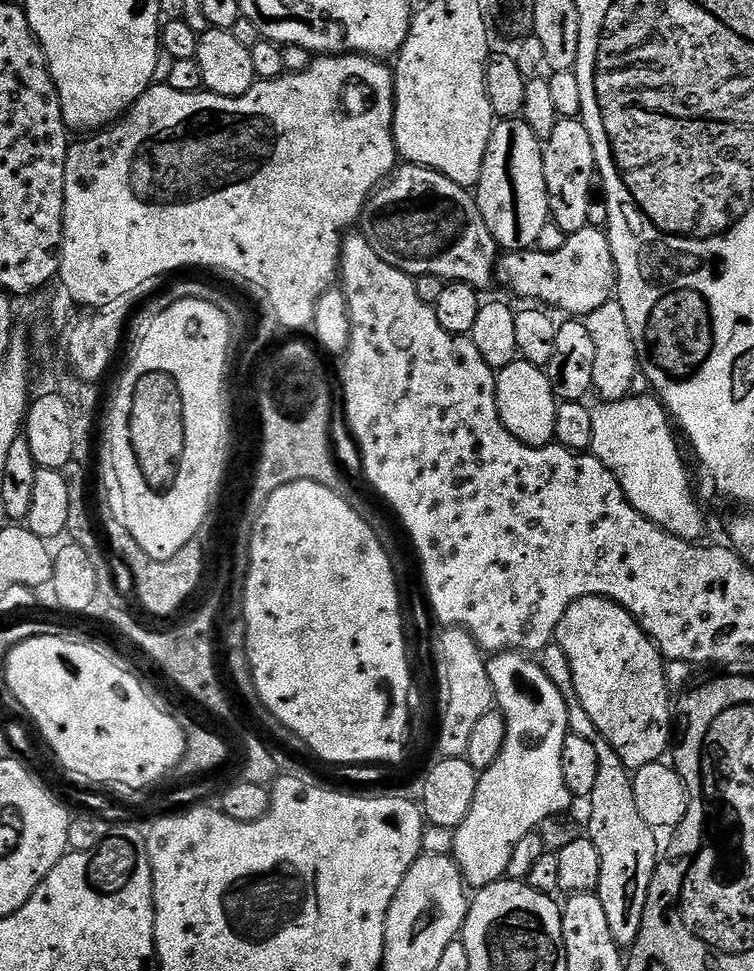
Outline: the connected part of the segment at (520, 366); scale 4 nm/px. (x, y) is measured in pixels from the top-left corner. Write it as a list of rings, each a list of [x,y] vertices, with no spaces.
[[[519,358],[496,372],[496,405],[501,422],[522,443],[545,448],[556,438],[557,398],[545,369]]]

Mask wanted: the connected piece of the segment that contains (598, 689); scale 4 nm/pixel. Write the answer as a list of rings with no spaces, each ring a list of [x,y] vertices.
[[[587,596],[575,600],[570,610],[562,614],[562,622],[558,622],[554,640],[570,662],[574,690],[578,690],[582,710],[590,714],[590,722],[594,722],[606,742],[614,746],[625,766],[637,770],[663,761],[668,739],[672,736],[672,700],[668,697],[668,676],[664,673],[666,661],[660,655],[659,648],[640,629],[639,622],[623,606],[615,604],[608,597]]]

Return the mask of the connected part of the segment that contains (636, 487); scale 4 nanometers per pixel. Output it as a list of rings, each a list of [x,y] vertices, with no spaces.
[[[629,394],[623,400],[608,403],[600,402],[592,408],[594,438],[591,455],[597,456],[614,474],[628,504],[634,506],[638,514],[678,538],[699,541],[704,532],[704,512],[692,493],[668,409],[655,395],[636,395]]]

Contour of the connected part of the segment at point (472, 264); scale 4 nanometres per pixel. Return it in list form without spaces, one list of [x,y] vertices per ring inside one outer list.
[[[407,162],[393,171],[390,180],[387,187],[373,192],[358,221],[374,254],[413,278],[433,276],[439,282],[468,284],[477,290],[494,284],[498,245],[478,210],[475,195],[446,174]]]

